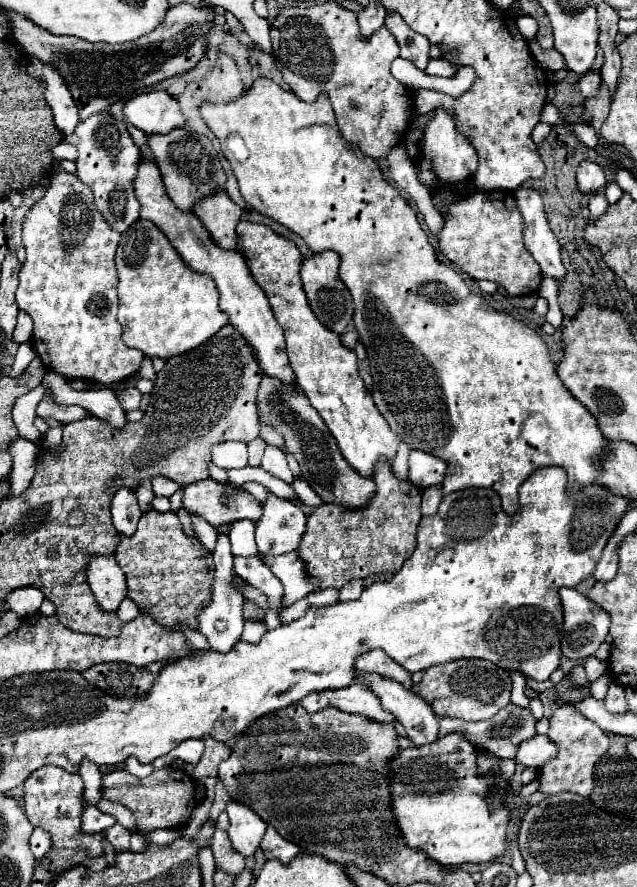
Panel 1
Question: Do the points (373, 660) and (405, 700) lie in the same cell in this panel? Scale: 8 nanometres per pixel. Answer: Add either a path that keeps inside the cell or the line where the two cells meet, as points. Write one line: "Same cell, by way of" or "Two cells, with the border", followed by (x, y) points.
Two cells, with the border (355, 670), (377, 673), (382, 675), (382, 677), (389, 677), (394, 679), (394, 681), (398, 681), (398, 683), (403, 683), (404, 687), (411, 688)

